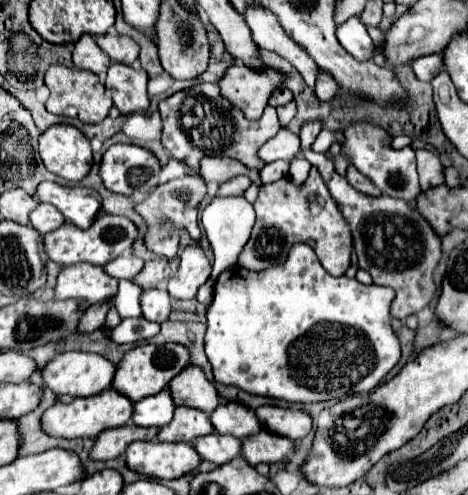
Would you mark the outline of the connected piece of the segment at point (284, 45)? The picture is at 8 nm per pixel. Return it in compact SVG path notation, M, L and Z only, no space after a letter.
M249 9L245 15L245 21L249 25L249 29L253 31L255 43L263 49L275 51L277 55L281 55L283 59L287 59L305 79L305 83L315 89L317 77L319 77L319 67L313 63L313 59L297 45L293 43L293 39L289 39L283 29L277 25L275 17L265 11L265 9Z

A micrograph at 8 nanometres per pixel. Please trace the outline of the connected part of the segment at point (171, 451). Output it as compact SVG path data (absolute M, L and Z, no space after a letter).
M135 441L125 451L129 469L155 477L155 479L177 479L193 473L201 457L191 443L165 443L165 441Z

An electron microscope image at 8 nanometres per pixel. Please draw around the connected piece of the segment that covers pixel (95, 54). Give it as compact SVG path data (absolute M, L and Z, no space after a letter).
M81 35L81 39L73 45L73 63L77 69L85 69L91 73L107 73L111 59L105 57L105 53L101 53L101 49L97 47L93 35Z

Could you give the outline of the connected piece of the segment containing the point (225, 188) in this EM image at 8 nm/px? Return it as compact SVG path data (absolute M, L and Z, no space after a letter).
M237 175L225 183L219 185L219 191L217 191L217 197L229 197L229 195L243 195L245 189L251 185L251 179L245 177L245 175Z

